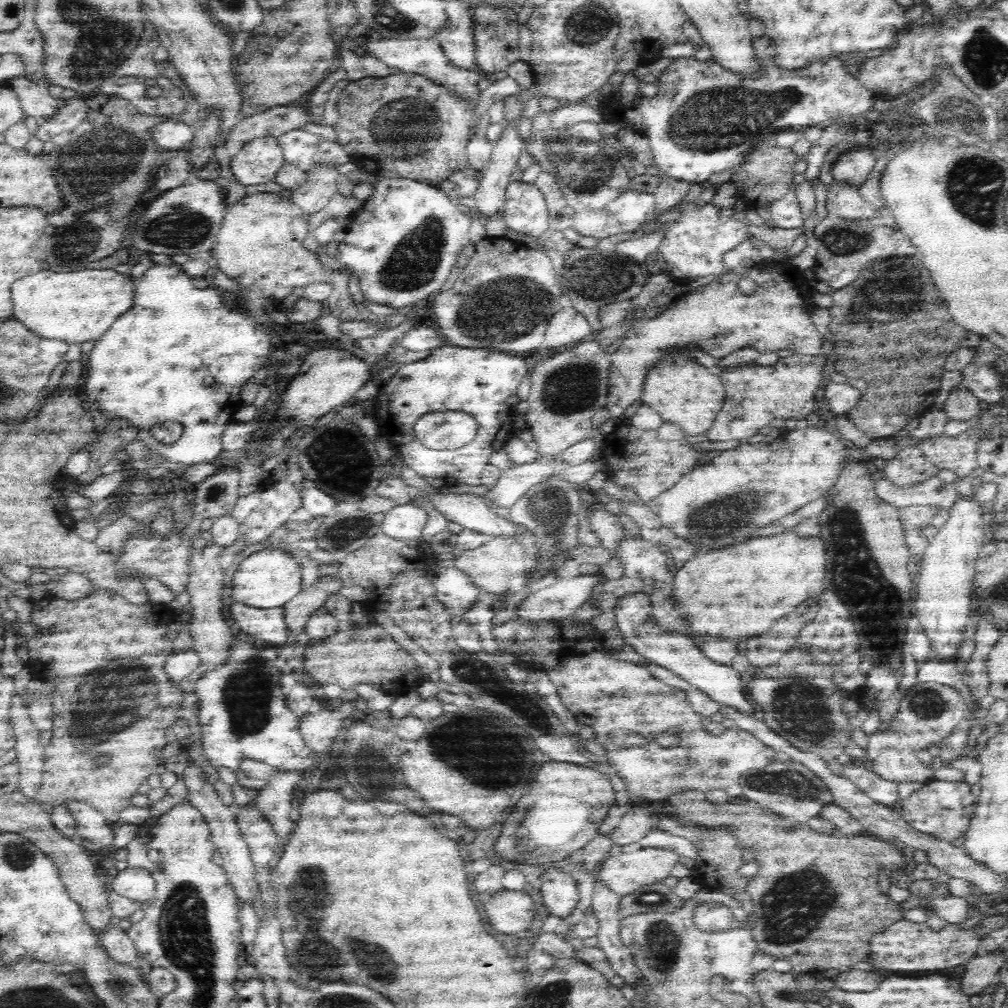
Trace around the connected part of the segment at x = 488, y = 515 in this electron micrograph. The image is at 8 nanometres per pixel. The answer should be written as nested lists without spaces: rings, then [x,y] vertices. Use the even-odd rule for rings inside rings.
[[[438,492],[433,494],[431,501],[448,521],[458,522],[464,529],[490,537],[516,536],[521,540],[520,527],[488,509],[482,496]]]

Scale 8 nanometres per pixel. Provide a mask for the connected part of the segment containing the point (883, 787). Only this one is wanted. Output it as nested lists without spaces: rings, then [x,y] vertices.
[[[861,764],[846,765],[841,774],[850,779],[860,791],[864,791],[873,802],[890,809],[899,806],[900,799],[898,798],[896,783],[884,780],[874,771],[867,770]]]

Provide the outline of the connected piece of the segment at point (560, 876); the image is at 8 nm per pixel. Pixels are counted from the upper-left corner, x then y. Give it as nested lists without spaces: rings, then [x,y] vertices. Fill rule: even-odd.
[[[550,868],[539,878],[540,884],[536,885],[541,890],[542,902],[549,913],[560,918],[569,917],[579,895],[577,882],[571,873],[560,868]]]

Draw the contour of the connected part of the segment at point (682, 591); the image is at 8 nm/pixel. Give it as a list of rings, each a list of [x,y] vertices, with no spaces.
[[[786,530],[782,534],[766,536],[766,538],[752,538],[744,544],[736,544],[724,550],[708,552],[684,568],[680,568],[674,575],[674,598],[678,600],[680,608],[688,614],[692,632],[698,640],[746,640],[758,634],[764,634],[790,610],[806,602],[806,598],[818,596],[824,588],[824,572],[826,572],[826,546],[824,542],[814,538],[796,538],[794,532]]]

